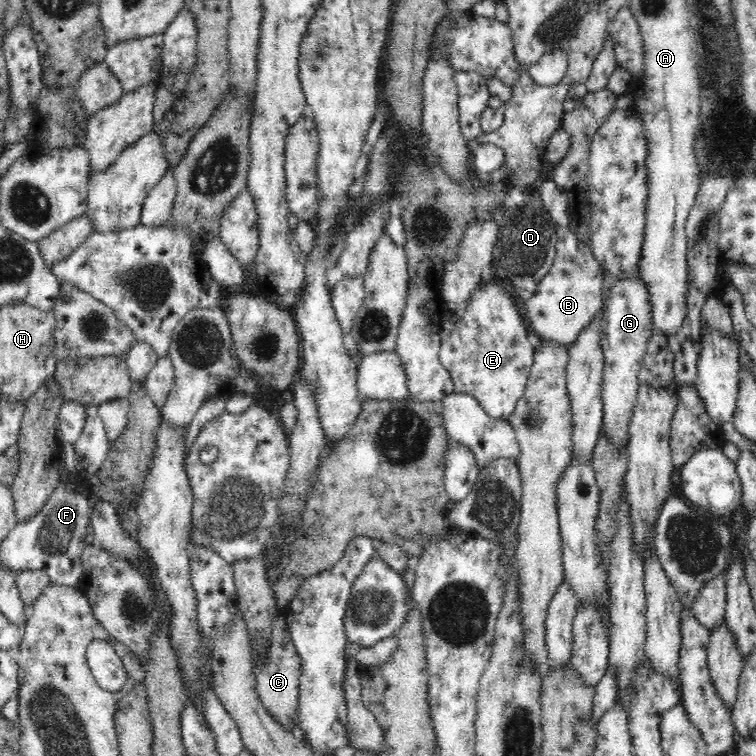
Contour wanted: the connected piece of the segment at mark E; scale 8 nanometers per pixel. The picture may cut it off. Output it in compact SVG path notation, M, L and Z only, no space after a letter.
M492 279L487 282L478 286L478 292L471 294L464 314L456 320L450 336L442 342L439 363L450 373L456 392L472 395L490 417L507 420L526 390L536 345L530 341L528 327L516 310L512 295L503 289L501 282Z

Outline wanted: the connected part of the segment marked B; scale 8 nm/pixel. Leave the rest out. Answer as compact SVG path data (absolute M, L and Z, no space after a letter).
M557 225L556 232L556 252L553 266L550 268L546 277L540 282L537 292L532 295L524 304L526 306L526 319L529 320L530 328L537 334L537 339L546 339L569 346L577 339L579 332L592 324L594 316L600 312L600 308L605 306L603 300L604 292L604 268L596 261L593 256L591 246L586 246L578 239L576 233L568 227L564 228Z

